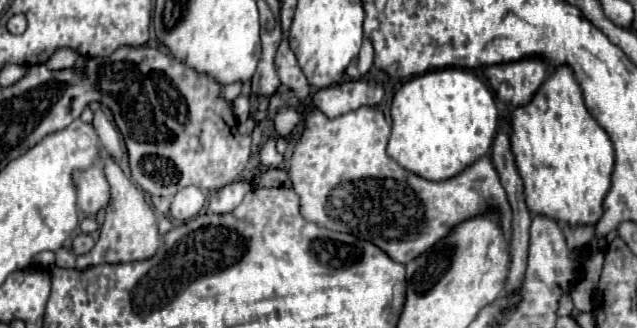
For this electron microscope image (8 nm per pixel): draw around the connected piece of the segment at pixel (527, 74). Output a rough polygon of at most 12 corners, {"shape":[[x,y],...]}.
{"shape":[[543,58],[489,66],[499,100],[531,100],[549,68]]}

